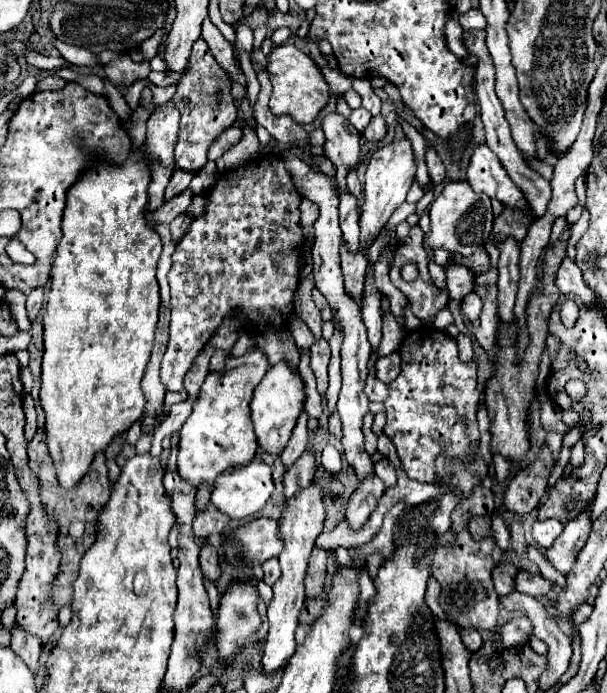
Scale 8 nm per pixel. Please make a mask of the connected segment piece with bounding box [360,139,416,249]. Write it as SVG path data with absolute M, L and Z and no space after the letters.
M394 141L382 149L378 149L368 163L366 169L366 177L364 177L364 211L360 217L360 229L362 229L362 237L360 237L360 249L366 247L368 243L372 243L374 235L384 227L384 223L390 219L390 215L406 201L406 193L412 185L412 181L416 179L416 157L412 151L410 141Z

